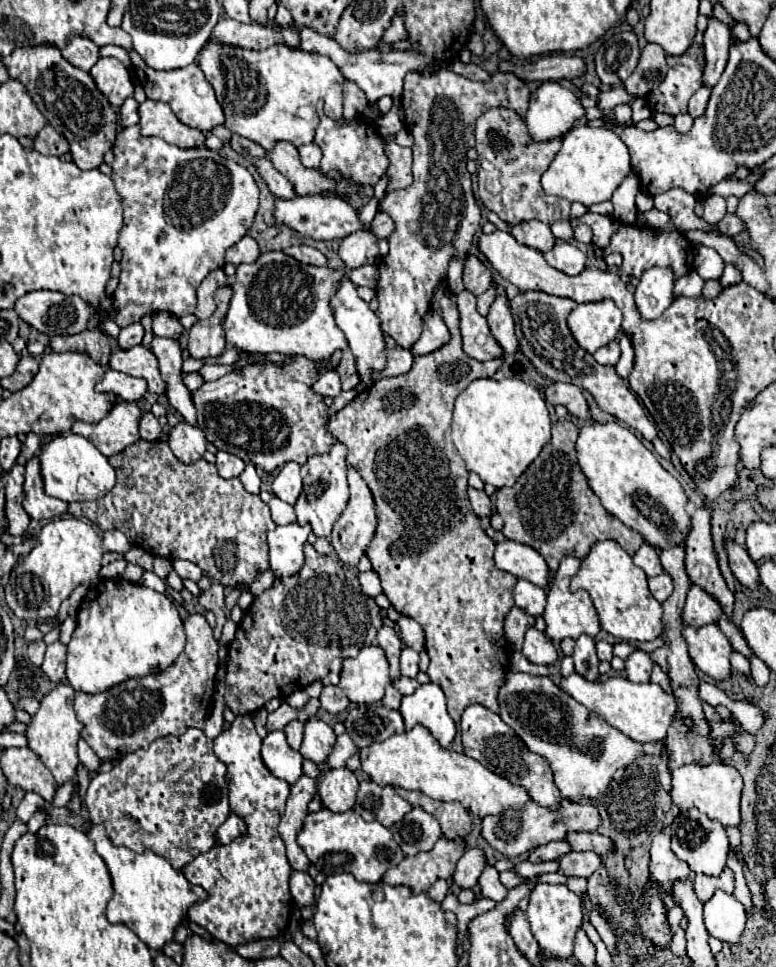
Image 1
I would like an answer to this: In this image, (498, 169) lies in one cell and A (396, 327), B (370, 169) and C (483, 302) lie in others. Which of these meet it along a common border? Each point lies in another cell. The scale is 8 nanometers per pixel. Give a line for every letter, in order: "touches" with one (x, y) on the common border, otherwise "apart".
A: touches (487, 111)
B: apart
C: apart

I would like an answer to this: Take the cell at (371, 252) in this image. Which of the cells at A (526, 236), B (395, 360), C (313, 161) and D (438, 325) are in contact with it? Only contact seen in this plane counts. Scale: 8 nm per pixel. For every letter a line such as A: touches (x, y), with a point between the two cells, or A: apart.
A: apart
B: apart
C: apart
D: apart

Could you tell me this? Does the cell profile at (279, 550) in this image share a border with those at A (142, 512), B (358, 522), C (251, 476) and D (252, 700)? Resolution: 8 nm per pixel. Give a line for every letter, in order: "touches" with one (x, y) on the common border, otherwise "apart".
A: touches (267, 546)
B: apart
C: apart
D: touches (300, 568)

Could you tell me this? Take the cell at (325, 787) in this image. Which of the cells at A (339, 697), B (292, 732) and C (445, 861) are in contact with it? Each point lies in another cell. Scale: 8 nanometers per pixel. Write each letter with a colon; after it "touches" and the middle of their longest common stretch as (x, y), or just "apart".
A: apart
B: apart
C: apart

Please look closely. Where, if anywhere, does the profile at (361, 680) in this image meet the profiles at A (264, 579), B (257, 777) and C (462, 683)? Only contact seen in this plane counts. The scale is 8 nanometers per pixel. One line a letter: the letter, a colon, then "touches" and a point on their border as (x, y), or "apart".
A: apart
B: apart
C: apart

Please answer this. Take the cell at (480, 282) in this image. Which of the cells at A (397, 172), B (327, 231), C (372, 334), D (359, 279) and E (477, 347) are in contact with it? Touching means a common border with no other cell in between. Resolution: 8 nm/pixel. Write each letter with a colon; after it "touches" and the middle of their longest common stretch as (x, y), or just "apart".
A: apart
B: apart
C: apart
D: apart
E: touches (470, 292)

